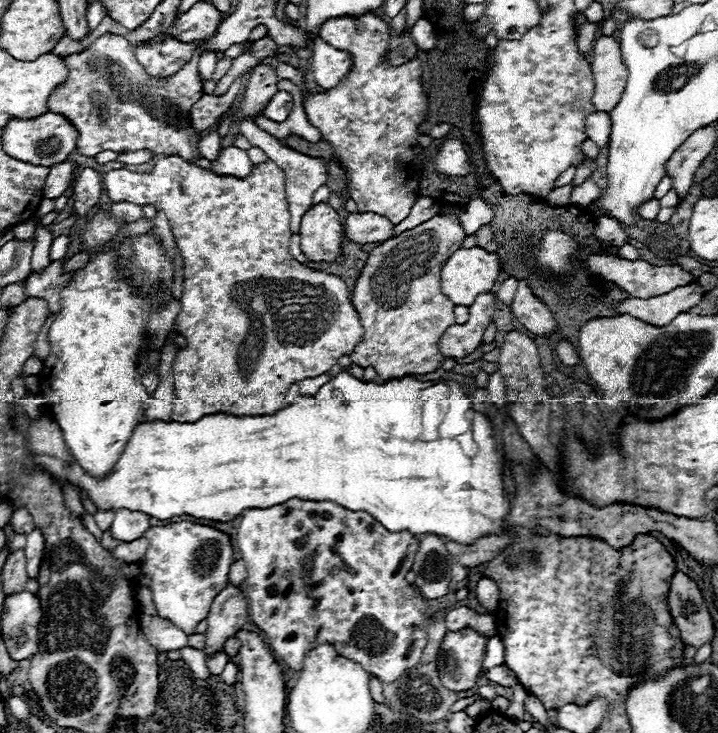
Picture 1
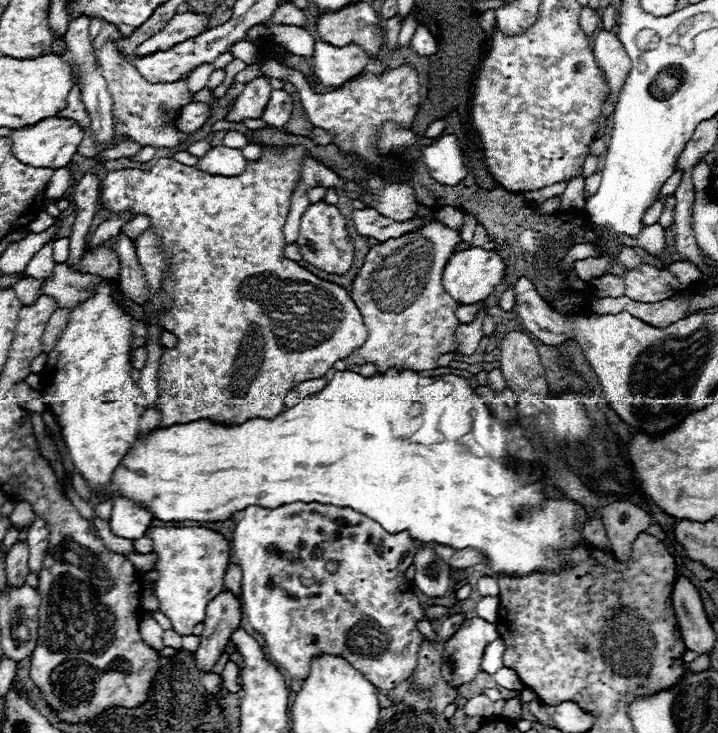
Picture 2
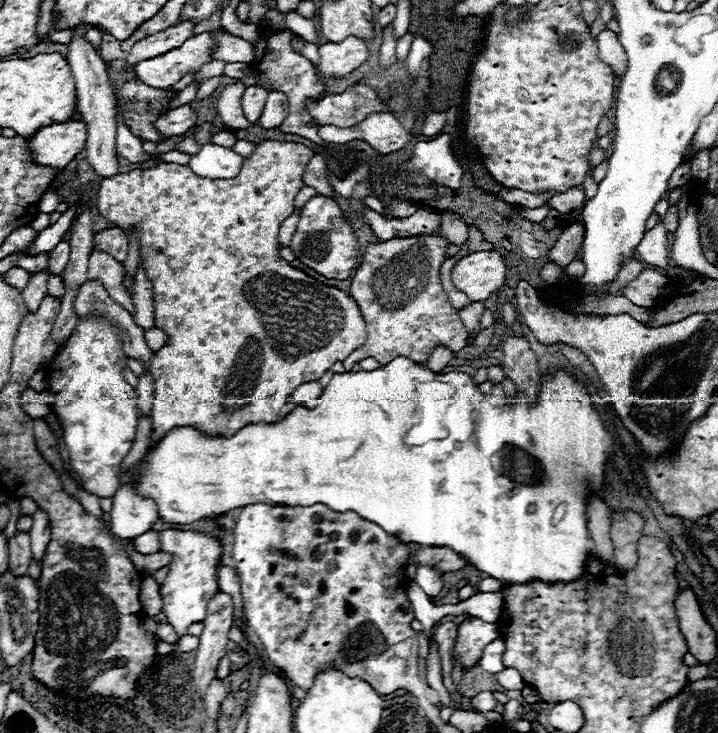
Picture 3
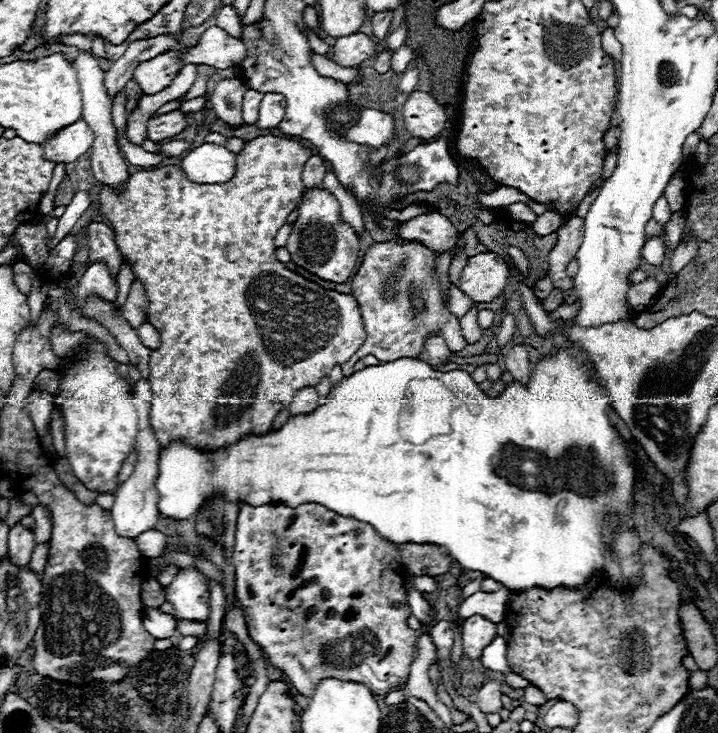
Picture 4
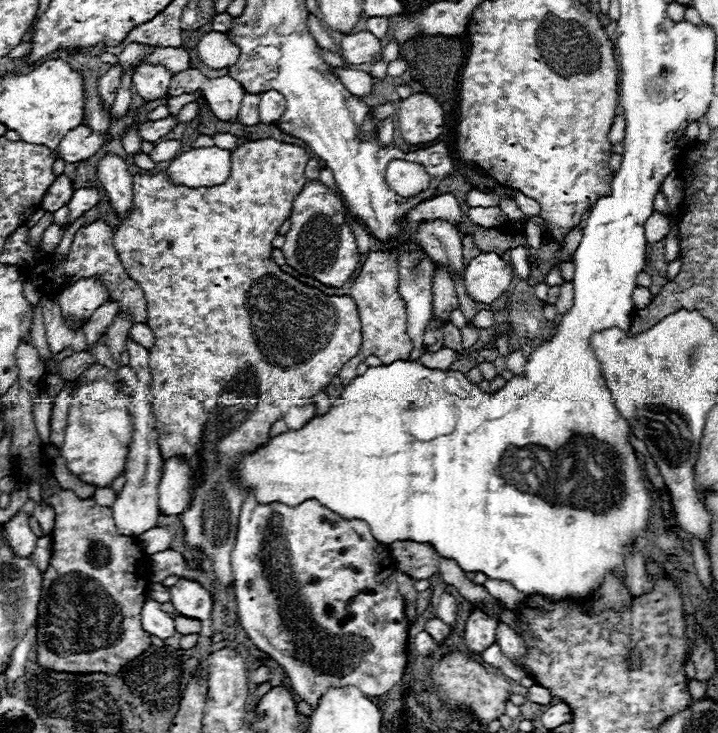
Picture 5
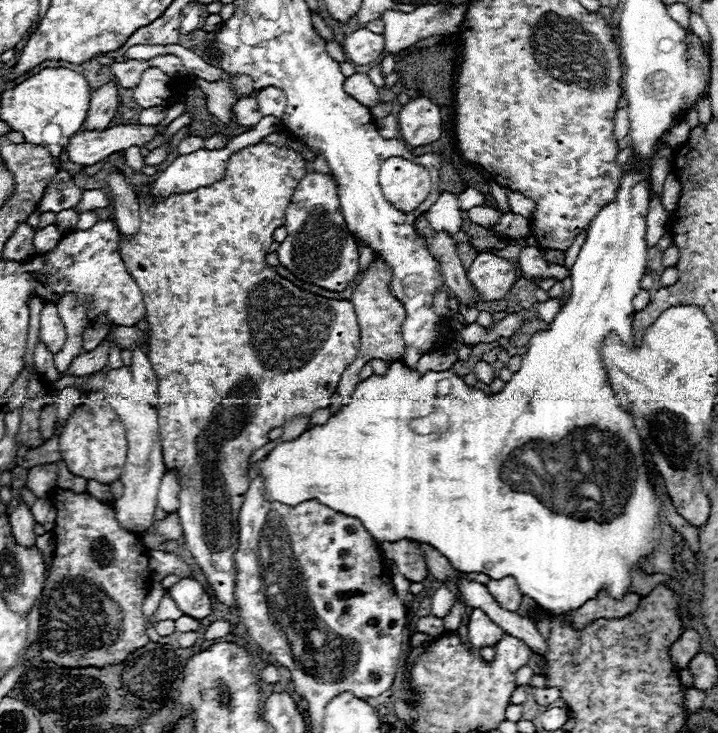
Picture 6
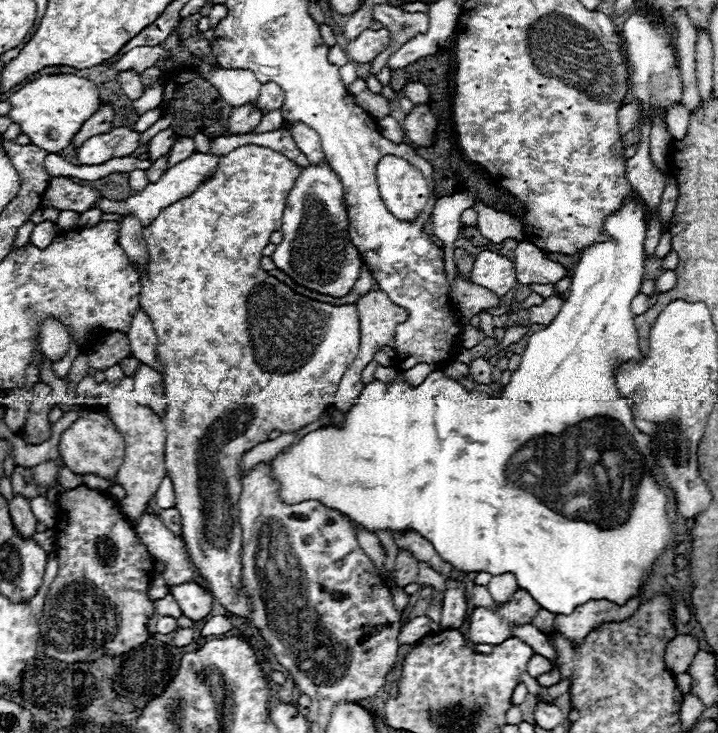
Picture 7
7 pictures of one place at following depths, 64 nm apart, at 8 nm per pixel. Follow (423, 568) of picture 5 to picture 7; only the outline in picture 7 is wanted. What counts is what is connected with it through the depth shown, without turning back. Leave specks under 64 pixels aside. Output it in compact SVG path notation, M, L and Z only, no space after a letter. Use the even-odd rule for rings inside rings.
M400 550L395 559L394 578L400 588L412 584L418 576L418 562L412 558L410 552Z

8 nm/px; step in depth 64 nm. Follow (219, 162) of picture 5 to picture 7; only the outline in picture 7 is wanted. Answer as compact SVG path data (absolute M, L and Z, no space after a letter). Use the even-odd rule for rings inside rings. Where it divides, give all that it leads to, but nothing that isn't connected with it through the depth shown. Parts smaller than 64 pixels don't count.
M192 154L188 160L184 160L184 162L176 164L176 166L172 166L172 168L168 168L166 174L164 174L156 184L148 184L142 194L130 196L130 198L120 200L120 202L118 202L118 200L102 198L96 208L104 210L104 212L112 212L112 214L124 214L124 212L126 212L126 214L128 214L128 212L130 212L130 214L136 214L136 218L140 220L140 226L146 228L146 226L150 226L150 224L154 222L154 218L156 218L168 204L174 204L176 200L190 196L204 180L208 180L208 178L214 174L216 166L218 166L218 156Z

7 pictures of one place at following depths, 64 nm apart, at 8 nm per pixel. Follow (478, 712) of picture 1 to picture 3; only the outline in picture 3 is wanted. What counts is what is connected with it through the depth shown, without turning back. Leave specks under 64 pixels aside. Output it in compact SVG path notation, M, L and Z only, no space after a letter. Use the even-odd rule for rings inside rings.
M484 690L484 692L480 692L478 696L472 698L472 704L474 704L480 712L490 712L490 710L494 710L494 706L498 704L498 700L494 698L492 690Z

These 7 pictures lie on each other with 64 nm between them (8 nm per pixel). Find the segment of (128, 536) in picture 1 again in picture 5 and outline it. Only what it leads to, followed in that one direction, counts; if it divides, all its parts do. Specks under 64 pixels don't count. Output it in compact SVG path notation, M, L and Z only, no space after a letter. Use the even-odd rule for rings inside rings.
M130 398L128 406L130 418L132 418L132 440L130 440L130 450L128 450L128 460L124 466L124 478L126 484L122 492L116 496L116 502L112 504L112 514L114 522L118 526L118 532L124 536L140 536L142 532L154 528L158 524L158 484L162 476L162 466L164 458L158 448L158 432L156 432L156 418L152 412L150 404L140 404Z

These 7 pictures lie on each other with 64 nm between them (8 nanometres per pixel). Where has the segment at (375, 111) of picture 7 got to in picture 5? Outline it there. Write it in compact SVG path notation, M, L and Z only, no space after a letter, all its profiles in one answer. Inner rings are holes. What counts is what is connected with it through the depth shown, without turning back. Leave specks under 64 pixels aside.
M336 68L338 70L338 76L342 80L342 84L346 86L346 90L354 96L370 96L372 92L372 78L370 74L362 72L362 70L354 70L354 68L348 68L348 70L342 70L342 68Z

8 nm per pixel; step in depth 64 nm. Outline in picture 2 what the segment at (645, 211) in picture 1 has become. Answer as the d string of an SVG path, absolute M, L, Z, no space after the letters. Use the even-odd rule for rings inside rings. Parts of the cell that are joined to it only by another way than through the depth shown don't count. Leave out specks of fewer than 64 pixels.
M658 200L656 204L652 204L652 208L648 208L648 212L644 214L644 226L652 226L660 220L662 214L662 200Z

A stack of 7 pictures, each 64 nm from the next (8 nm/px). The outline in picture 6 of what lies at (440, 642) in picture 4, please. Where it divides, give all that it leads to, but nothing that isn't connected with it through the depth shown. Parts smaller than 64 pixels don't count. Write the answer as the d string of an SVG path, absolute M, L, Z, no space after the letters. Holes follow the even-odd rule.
M424 616L424 618L420 618L420 620L414 624L414 632L424 632L424 634L436 638L436 636L442 636L442 634L446 632L446 628L444 628L442 618Z

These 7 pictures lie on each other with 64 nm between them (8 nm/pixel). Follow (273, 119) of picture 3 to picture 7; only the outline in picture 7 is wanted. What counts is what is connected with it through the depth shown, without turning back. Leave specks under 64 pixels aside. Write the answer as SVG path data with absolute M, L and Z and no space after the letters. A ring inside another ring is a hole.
M266 82L262 84L262 90L260 90L260 106L266 108L268 112L274 110L274 108L282 108L282 102L284 102L284 92L278 84L274 82Z

